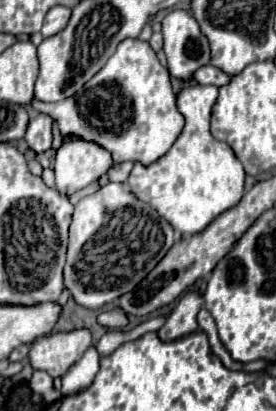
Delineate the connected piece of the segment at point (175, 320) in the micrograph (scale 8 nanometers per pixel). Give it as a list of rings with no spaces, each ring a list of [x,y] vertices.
[[[191,290],[185,296],[181,296],[179,304],[171,312],[171,316],[167,318],[165,326],[159,330],[159,338],[163,342],[169,342],[169,340],[177,340],[185,334],[195,332],[199,328],[197,326],[197,314],[201,308],[203,308],[201,290]]]

